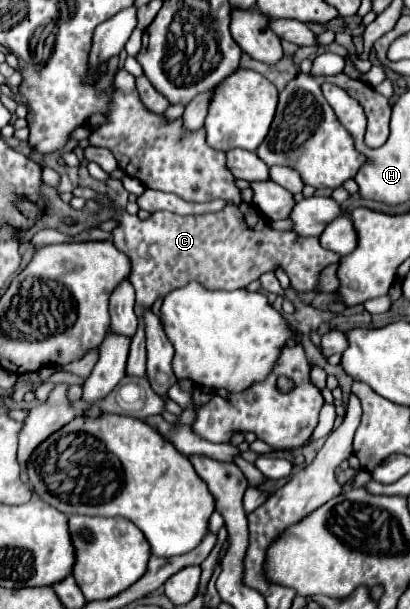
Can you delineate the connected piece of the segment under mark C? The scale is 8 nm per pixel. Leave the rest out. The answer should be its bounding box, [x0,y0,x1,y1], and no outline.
[112,203,338,317]

